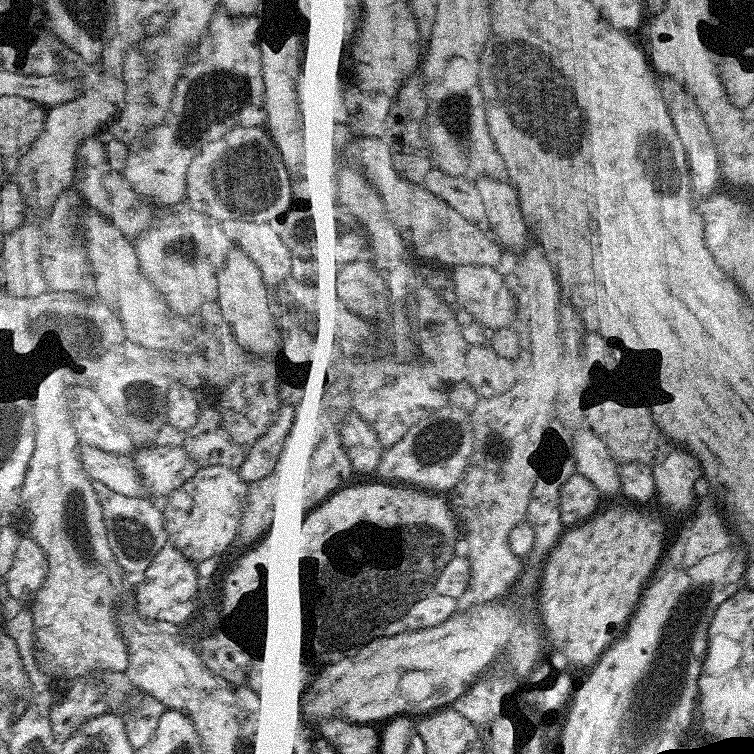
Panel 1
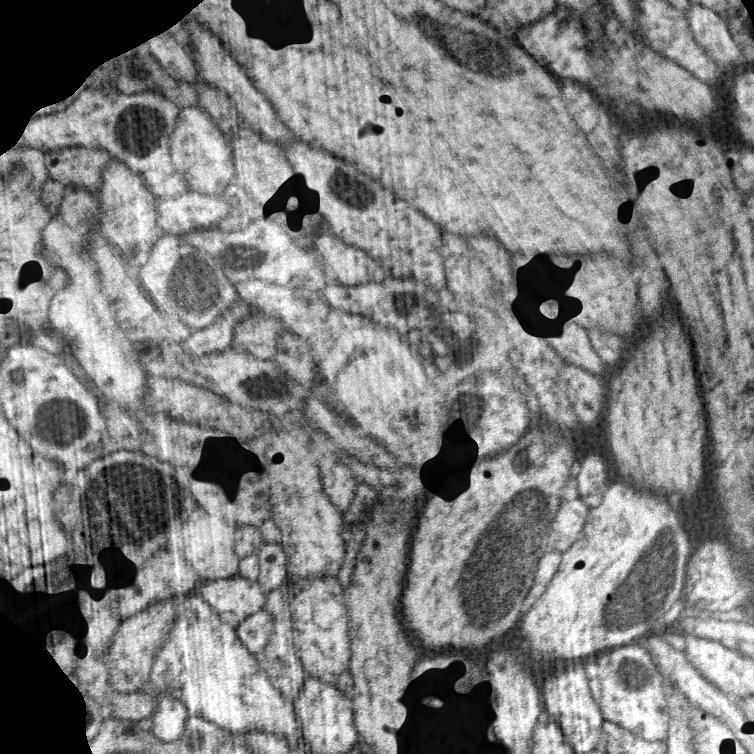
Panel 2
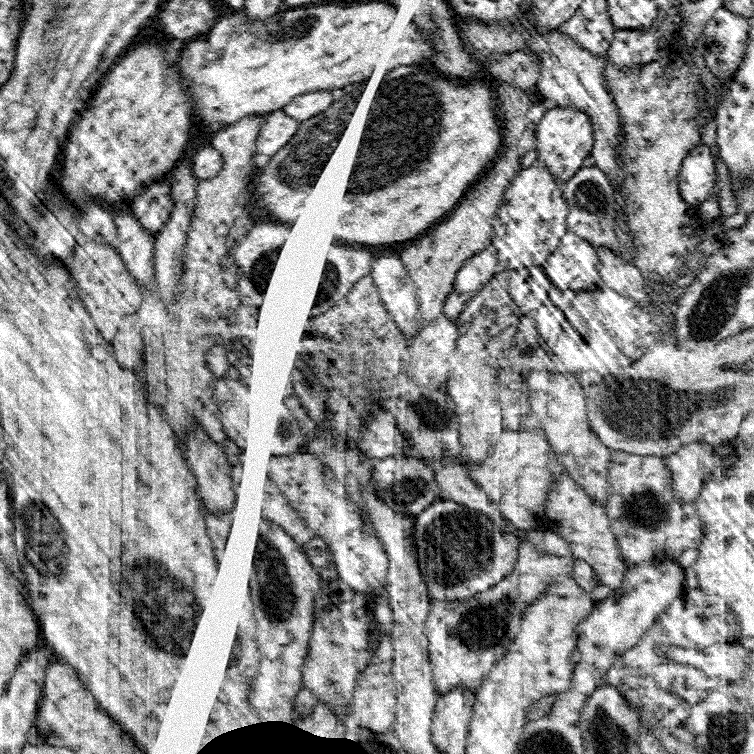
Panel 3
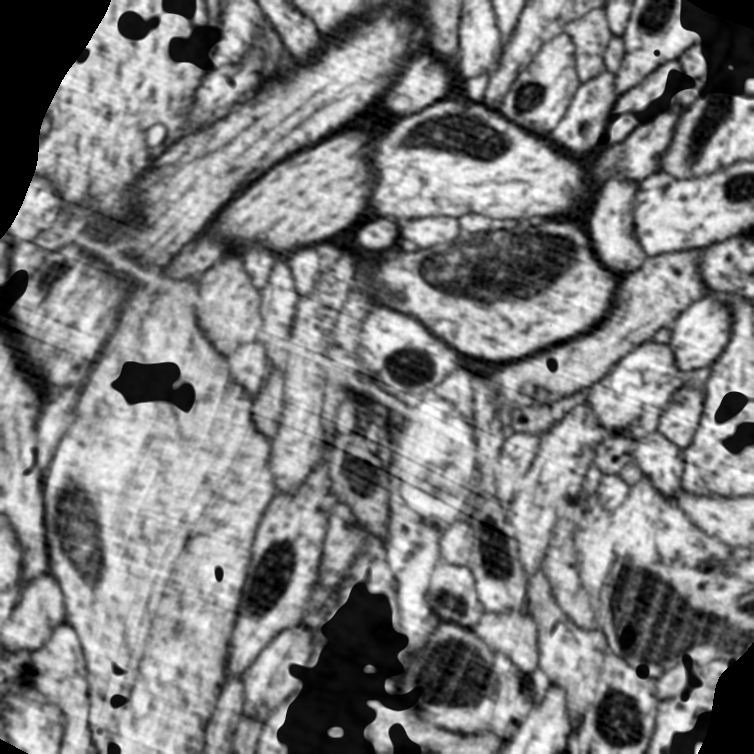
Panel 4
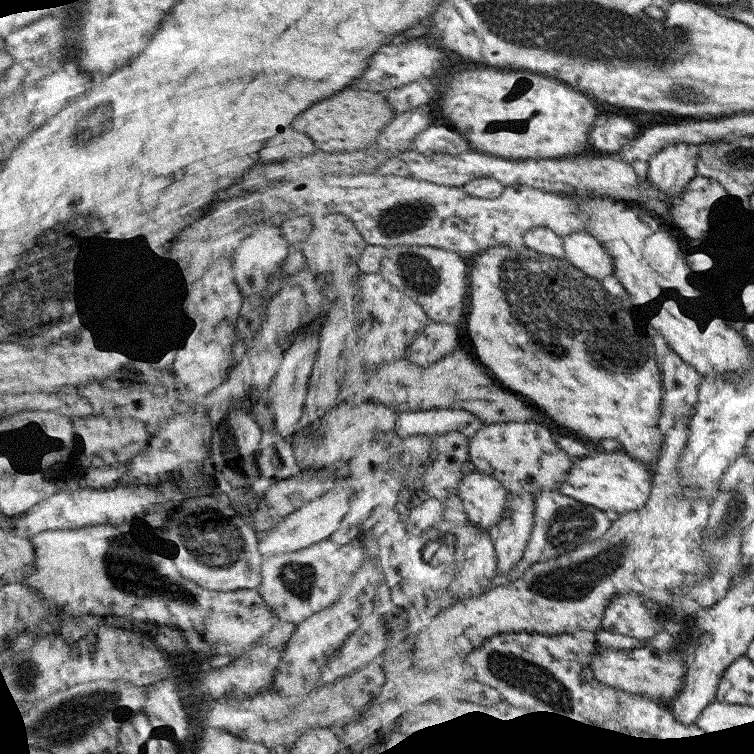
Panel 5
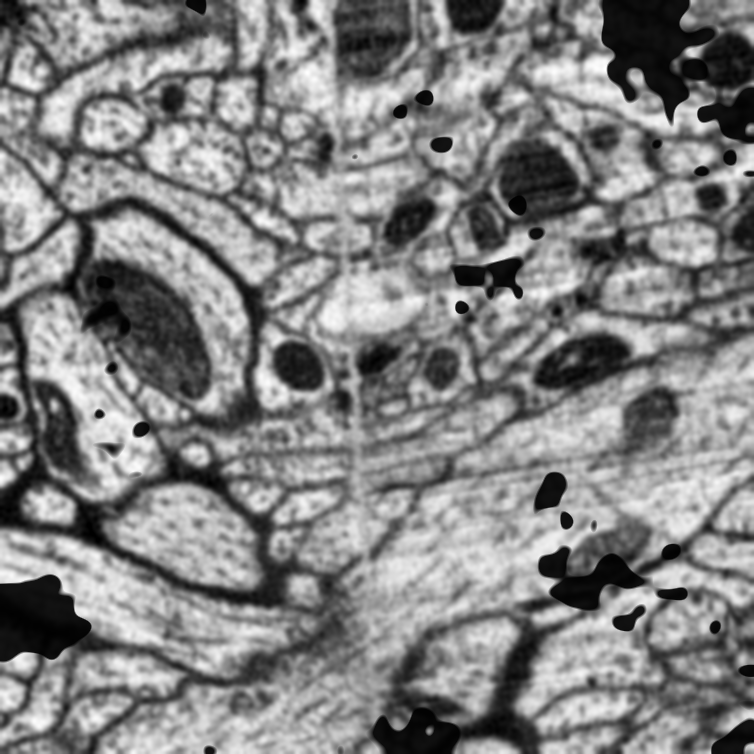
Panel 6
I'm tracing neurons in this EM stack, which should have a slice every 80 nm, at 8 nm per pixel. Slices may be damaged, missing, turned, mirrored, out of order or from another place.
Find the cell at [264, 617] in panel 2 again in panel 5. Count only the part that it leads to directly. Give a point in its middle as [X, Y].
[563, 522]

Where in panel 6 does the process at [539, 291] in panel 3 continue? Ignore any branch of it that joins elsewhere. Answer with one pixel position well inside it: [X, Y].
[264, 149]

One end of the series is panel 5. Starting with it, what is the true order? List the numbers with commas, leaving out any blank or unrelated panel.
5, 1, 3, 6, 4, 2

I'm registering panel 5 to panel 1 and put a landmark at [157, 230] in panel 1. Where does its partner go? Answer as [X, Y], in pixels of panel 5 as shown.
[285, 605]

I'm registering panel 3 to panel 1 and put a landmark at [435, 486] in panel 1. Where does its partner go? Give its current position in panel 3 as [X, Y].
[283, 218]

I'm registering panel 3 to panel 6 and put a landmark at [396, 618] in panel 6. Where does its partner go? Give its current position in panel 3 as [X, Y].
[18, 343]

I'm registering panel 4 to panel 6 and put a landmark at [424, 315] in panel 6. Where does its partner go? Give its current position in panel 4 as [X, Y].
[410, 493]

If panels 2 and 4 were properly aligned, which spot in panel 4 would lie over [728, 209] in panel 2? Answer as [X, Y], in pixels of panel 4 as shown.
[77, 252]

